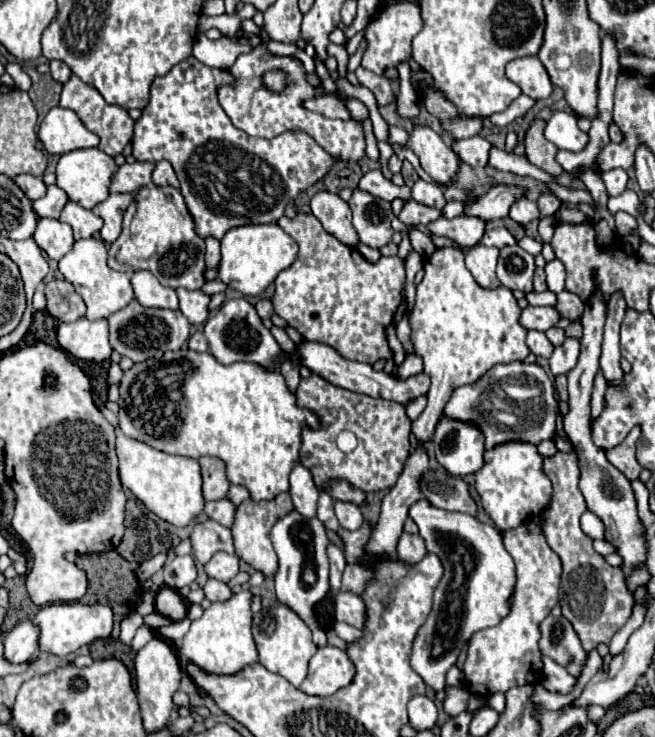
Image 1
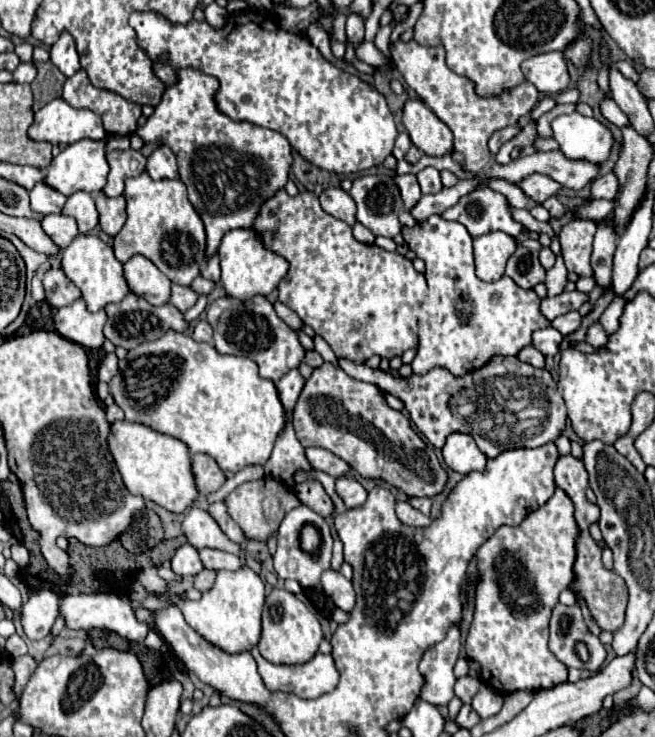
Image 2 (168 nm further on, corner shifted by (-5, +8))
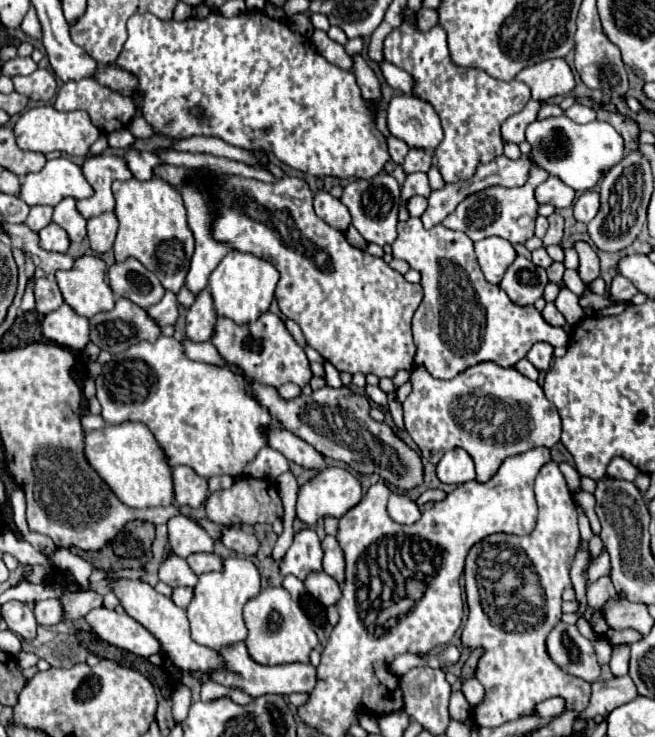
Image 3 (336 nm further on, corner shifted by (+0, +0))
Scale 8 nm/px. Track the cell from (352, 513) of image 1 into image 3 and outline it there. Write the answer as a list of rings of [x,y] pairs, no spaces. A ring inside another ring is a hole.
[[[326,467],[322,471],[318,471],[318,475],[300,485],[298,489],[298,501],[296,501],[296,517],[308,525],[314,527],[318,519],[322,517],[336,517],[340,519],[348,509],[352,509],[358,501],[362,499],[362,483],[358,481],[358,477],[342,467]]]

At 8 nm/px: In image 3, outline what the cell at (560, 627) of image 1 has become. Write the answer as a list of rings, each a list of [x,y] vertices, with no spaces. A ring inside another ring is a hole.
[[[558,623],[548,635],[548,653],[550,657],[570,675],[580,677],[588,683],[598,681],[600,665],[592,647],[592,641],[582,637],[576,625]]]

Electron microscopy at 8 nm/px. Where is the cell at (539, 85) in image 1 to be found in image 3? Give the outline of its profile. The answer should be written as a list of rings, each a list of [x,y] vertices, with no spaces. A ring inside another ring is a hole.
[[[548,59],[522,69],[516,75],[518,81],[526,83],[532,97],[538,101],[550,101],[554,97],[564,97],[574,89],[574,73],[564,59]]]

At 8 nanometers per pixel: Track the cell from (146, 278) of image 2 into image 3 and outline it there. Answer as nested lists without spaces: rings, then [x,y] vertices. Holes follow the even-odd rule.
[[[134,257],[116,261],[108,267],[108,283],[116,295],[130,299],[142,309],[148,309],[164,297],[164,287],[158,277]]]

